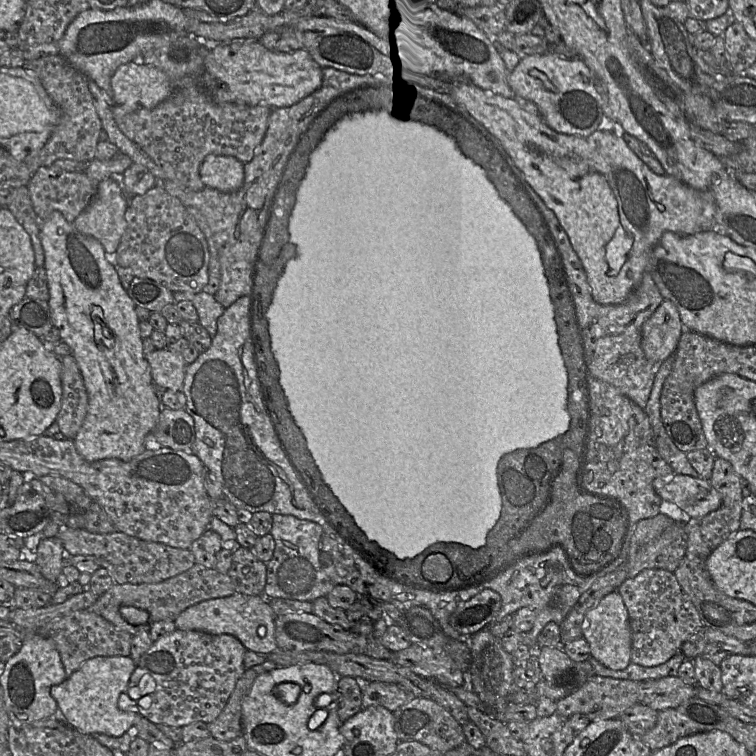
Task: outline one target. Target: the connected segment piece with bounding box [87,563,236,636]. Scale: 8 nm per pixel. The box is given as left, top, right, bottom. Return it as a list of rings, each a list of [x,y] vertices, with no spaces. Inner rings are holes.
[[[195,563],[189,570],[168,578],[158,583],[145,584],[113,584],[98,600],[87,610],[100,615],[117,629],[123,630],[132,636],[141,631],[149,632],[151,626],[161,620],[175,621],[176,618],[188,607],[198,604],[205,600],[223,598],[235,594],[233,585],[227,576],[216,569],[207,569]],[[122,606],[134,606],[144,609],[149,613],[147,624],[132,625],[121,615]]]

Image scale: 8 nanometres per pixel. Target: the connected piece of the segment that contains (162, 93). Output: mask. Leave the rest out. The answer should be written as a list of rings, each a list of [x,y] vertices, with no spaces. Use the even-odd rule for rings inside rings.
[[[130,61],[117,68],[111,89],[114,105],[152,109],[169,97],[172,82],[161,69]]]

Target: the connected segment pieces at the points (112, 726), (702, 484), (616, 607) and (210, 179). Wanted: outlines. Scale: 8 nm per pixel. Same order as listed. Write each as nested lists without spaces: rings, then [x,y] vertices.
[[[129,656],[94,657],[86,660],[62,683],[51,687],[52,697],[64,715],[64,722],[84,734],[94,733],[119,737],[135,724],[140,713],[126,712],[118,707],[121,693],[126,691],[136,662]]]
[[[659,477],[653,481],[653,487],[663,501],[675,504],[688,517],[703,517],[717,510],[722,502],[719,492],[701,477]]]
[[[618,591],[604,596],[590,609],[582,623],[582,637],[588,642],[591,655],[612,670],[623,670],[631,663],[629,614]]]
[[[208,155],[201,163],[200,178],[205,187],[235,192],[244,183],[244,163],[233,156]]]

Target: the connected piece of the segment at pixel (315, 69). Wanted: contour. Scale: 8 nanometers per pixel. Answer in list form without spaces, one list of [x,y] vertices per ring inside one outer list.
[[[258,39],[223,41],[208,51],[204,68],[206,90],[215,100],[249,106],[291,106],[322,84],[322,68],[305,49],[282,53],[265,48]]]

